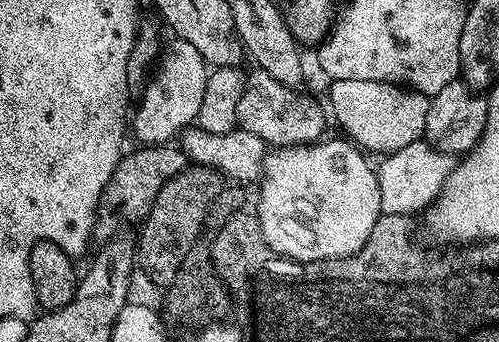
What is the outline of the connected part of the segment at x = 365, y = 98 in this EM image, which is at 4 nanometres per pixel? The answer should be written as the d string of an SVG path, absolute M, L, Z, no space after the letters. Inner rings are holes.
M330 80L330 108L345 135L367 153L387 154L423 139L430 97L400 84L364 82L363 80Z

